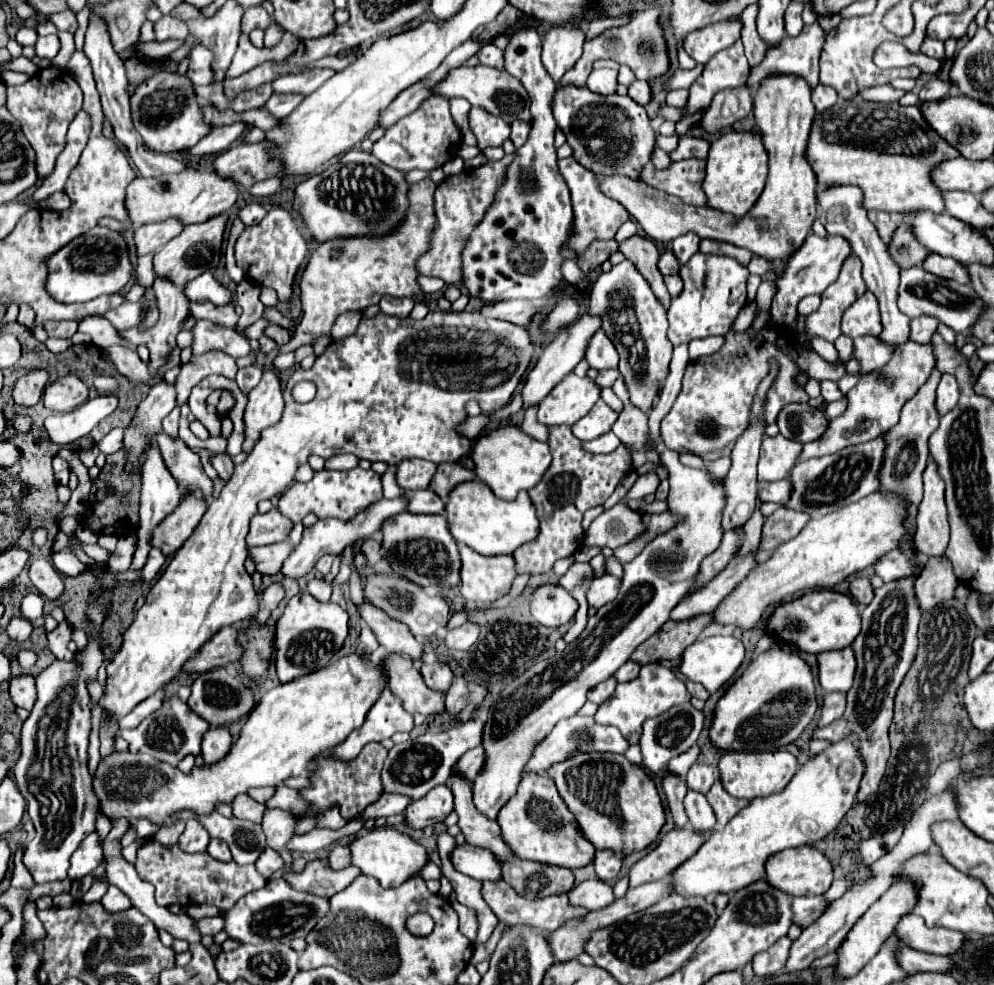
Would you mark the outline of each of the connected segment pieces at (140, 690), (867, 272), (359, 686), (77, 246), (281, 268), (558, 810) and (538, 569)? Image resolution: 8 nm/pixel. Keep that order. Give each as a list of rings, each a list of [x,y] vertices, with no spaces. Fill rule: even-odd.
[[[429,312],[423,320],[377,314],[373,318],[363,316],[355,334],[343,340],[333,340],[315,360],[311,370],[297,368],[283,390],[285,410],[279,424],[267,428],[247,460],[235,466],[235,472],[223,486],[219,498],[211,500],[203,520],[191,538],[179,548],[155,586],[151,586],[145,604],[135,614],[133,624],[125,630],[123,646],[107,666],[107,688],[99,706],[117,718],[125,716],[141,700],[173,680],[181,666],[207,640],[211,640],[219,628],[251,620],[259,614],[259,596],[253,578],[245,576],[247,570],[243,566],[247,558],[245,536],[249,520],[257,512],[257,502],[281,494],[309,456],[317,454],[327,460],[343,450],[369,462],[381,460],[387,466],[395,466],[403,458],[423,458],[437,464],[457,462],[471,450],[471,440],[459,436],[455,430],[467,420],[467,402],[479,402],[487,414],[503,408],[529,368],[533,352],[535,346],[523,326],[485,318],[481,312]],[[301,380],[313,380],[317,386],[315,398],[307,404],[299,404],[291,398],[291,388]]]
[[[829,188],[819,194],[819,220],[825,226],[829,234],[843,236],[849,244],[855,256],[863,262],[863,280],[867,288],[877,296],[879,308],[881,308],[881,322],[883,332],[881,340],[887,340],[887,344],[899,348],[903,342],[907,342],[909,332],[909,318],[897,308],[897,288],[899,288],[899,264],[889,256],[887,246],[877,234],[877,228],[869,222],[867,212],[861,208],[861,192],[859,188]]]
[[[351,652],[343,658],[339,658],[333,664],[327,664],[325,668],[319,668],[311,674],[299,676],[297,680],[291,680],[287,684],[279,684],[277,688],[269,690],[261,702],[255,706],[255,710],[249,714],[241,728],[239,740],[233,744],[231,752],[215,766],[201,766],[193,768],[191,774],[181,774],[179,768],[171,768],[169,764],[163,764],[151,756],[139,756],[131,752],[113,752],[105,760],[101,760],[93,790],[99,798],[99,804],[103,808],[103,814],[107,818],[151,818],[155,822],[165,822],[165,826],[171,826],[173,820],[169,818],[173,812],[191,808],[199,814],[207,814],[215,810],[215,804],[225,802],[231,804],[237,794],[245,794],[249,788],[255,786],[279,786],[289,776],[305,776],[309,762],[325,752],[331,752],[337,744],[341,744],[353,730],[361,728],[365,722],[367,712],[371,706],[379,700],[381,692],[387,690],[387,678],[383,674],[381,664],[373,664],[371,660],[365,660],[361,652]]]
[[[95,226],[91,232],[71,240],[71,244],[63,246],[63,250],[55,252],[55,256],[47,260],[47,266],[47,292],[51,292],[59,302],[87,302],[103,294],[121,292],[133,276],[129,244],[121,232],[105,226]]]
[[[283,208],[271,210],[259,224],[245,228],[235,246],[237,264],[243,268],[245,276],[259,286],[275,288],[281,302],[289,300],[295,272],[303,264],[305,256],[307,256],[307,242],[301,236],[299,222],[289,210]]]
[[[525,772],[515,796],[511,796],[509,802],[499,810],[497,824],[501,826],[503,840],[507,840],[519,858],[563,868],[581,868],[593,860],[595,848],[579,832],[575,818],[557,796],[557,788],[547,774]]]
[[[547,426],[553,462],[543,480],[529,490],[529,498],[539,514],[539,536],[513,552],[517,574],[545,574],[559,558],[569,558],[583,544],[581,520],[585,510],[605,504],[615,486],[633,470],[633,460],[625,446],[609,454],[591,454],[581,450],[581,442],[569,426]]]

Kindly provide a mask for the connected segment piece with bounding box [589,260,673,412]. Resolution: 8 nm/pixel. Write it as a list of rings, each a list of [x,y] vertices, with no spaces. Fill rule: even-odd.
[[[629,260],[613,266],[611,272],[601,274],[593,284],[589,296],[591,314],[599,314],[603,330],[619,352],[619,372],[629,390],[629,400],[643,412],[649,412],[667,378],[671,362],[671,342],[667,338],[665,308],[653,296],[647,280],[635,270]]]

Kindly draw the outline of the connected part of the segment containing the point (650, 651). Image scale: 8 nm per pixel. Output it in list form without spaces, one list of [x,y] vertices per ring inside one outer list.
[[[699,614],[687,620],[669,620],[651,636],[651,640],[645,640],[639,644],[635,650],[635,660],[637,664],[649,664],[649,662],[659,662],[659,660],[679,660],[683,650],[691,646],[697,636],[713,622],[713,614]]]

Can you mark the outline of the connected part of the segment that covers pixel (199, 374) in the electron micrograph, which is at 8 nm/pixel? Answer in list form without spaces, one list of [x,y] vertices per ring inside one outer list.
[[[209,350],[205,354],[193,354],[189,362],[183,362],[181,364],[181,372],[175,380],[175,390],[177,390],[177,404],[185,404],[189,394],[191,394],[191,388],[201,382],[205,376],[209,374],[221,374],[221,376],[227,376],[227,378],[235,378],[235,372],[237,372],[237,366],[235,366],[235,360],[221,352],[221,350]]]

